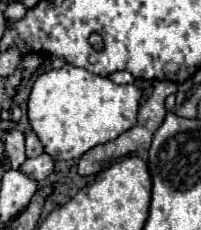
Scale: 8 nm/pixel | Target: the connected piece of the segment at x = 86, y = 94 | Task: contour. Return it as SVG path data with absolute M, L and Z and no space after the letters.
M63 66L61 70L43 72L29 96L29 126L39 136L47 154L55 160L77 160L87 150L115 140L131 130L137 122L137 110L143 98L143 88L137 84L119 86L109 78L87 72L85 68Z

